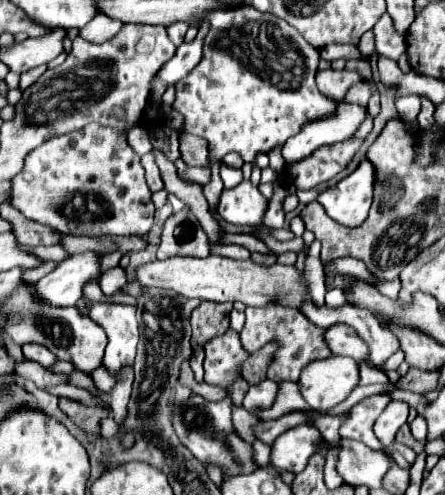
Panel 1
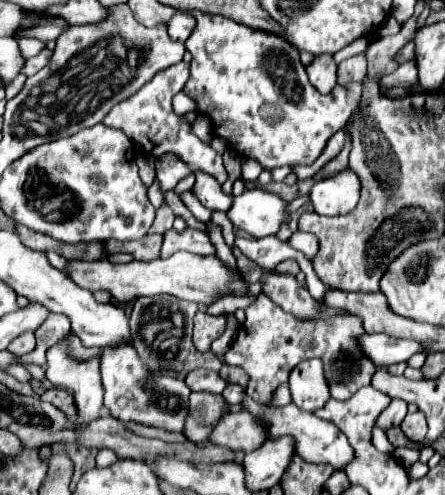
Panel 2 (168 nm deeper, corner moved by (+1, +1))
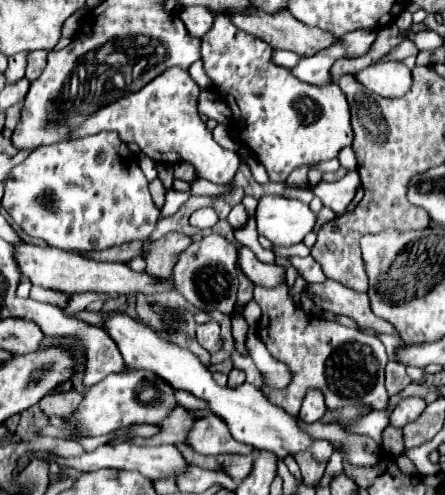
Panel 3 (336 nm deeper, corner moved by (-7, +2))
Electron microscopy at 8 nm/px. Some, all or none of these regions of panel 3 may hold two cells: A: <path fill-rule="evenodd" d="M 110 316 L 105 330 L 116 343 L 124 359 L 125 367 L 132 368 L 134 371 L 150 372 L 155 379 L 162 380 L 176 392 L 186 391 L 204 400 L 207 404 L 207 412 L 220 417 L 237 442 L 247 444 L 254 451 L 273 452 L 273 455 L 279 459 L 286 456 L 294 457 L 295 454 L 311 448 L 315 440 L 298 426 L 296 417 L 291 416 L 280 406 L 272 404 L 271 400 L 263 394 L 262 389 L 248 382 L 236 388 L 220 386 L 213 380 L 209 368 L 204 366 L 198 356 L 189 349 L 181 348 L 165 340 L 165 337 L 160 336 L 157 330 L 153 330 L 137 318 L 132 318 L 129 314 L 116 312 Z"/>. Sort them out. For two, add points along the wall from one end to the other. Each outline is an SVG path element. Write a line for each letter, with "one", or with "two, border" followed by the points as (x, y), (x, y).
A: one

